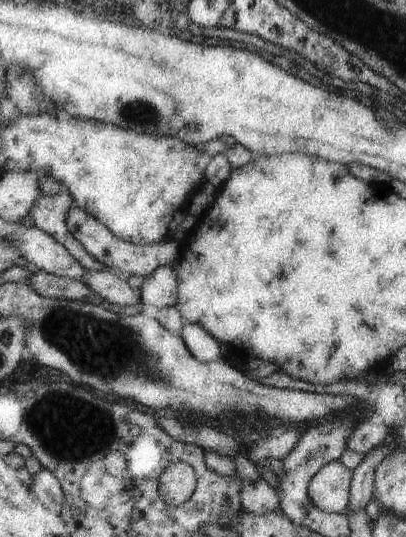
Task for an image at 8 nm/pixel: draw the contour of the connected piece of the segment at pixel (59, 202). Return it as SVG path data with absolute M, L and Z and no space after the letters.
M63 188L60 192L53 195L41 194L35 200L33 207L29 210L26 217L31 220L32 226L38 227L41 231L52 236L55 241L58 241L70 253L70 256L79 262L79 265L82 266L83 269L89 271L101 271L102 269L106 269L107 271L118 275L118 278L126 281L130 275L125 275L116 269L108 269L107 267L104 267L103 264L100 264L100 262L98 262L93 256L91 257L84 250L84 247L70 234L68 227L65 225L65 218L67 210L72 206L74 206L74 204L71 200L70 193Z

